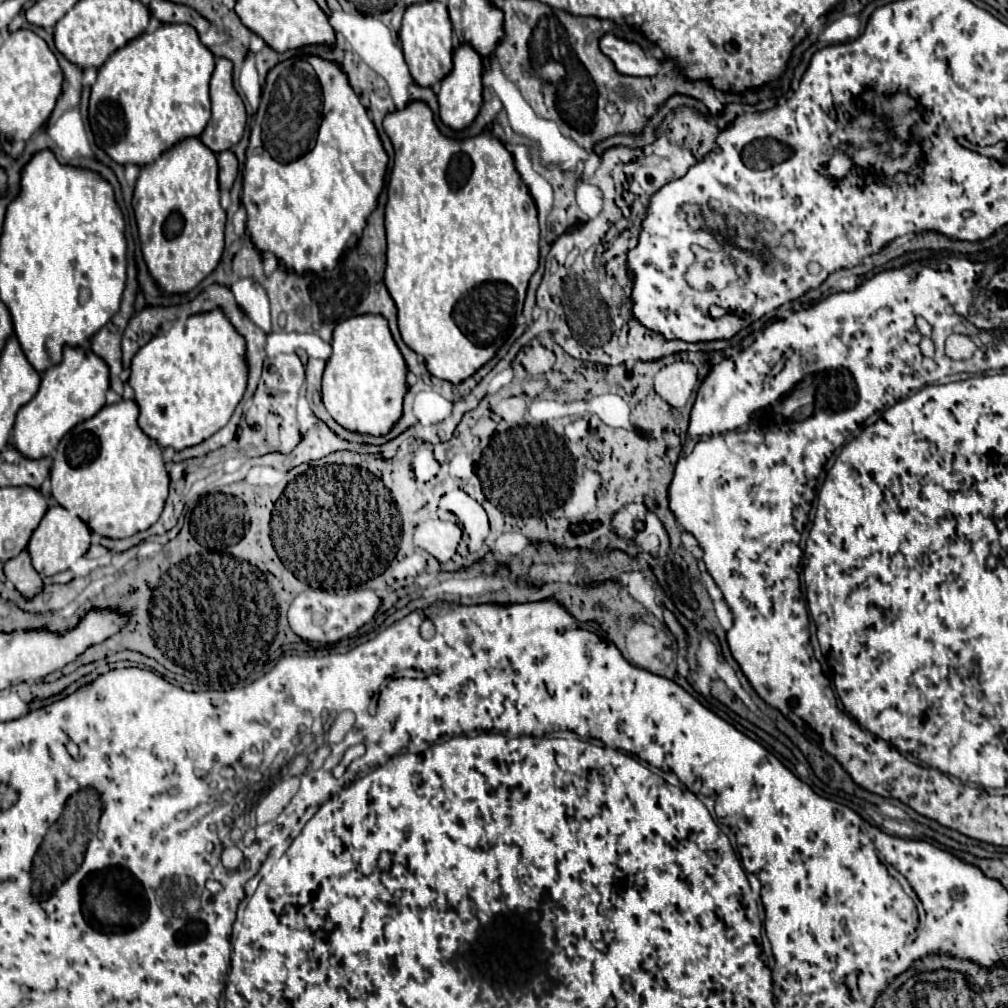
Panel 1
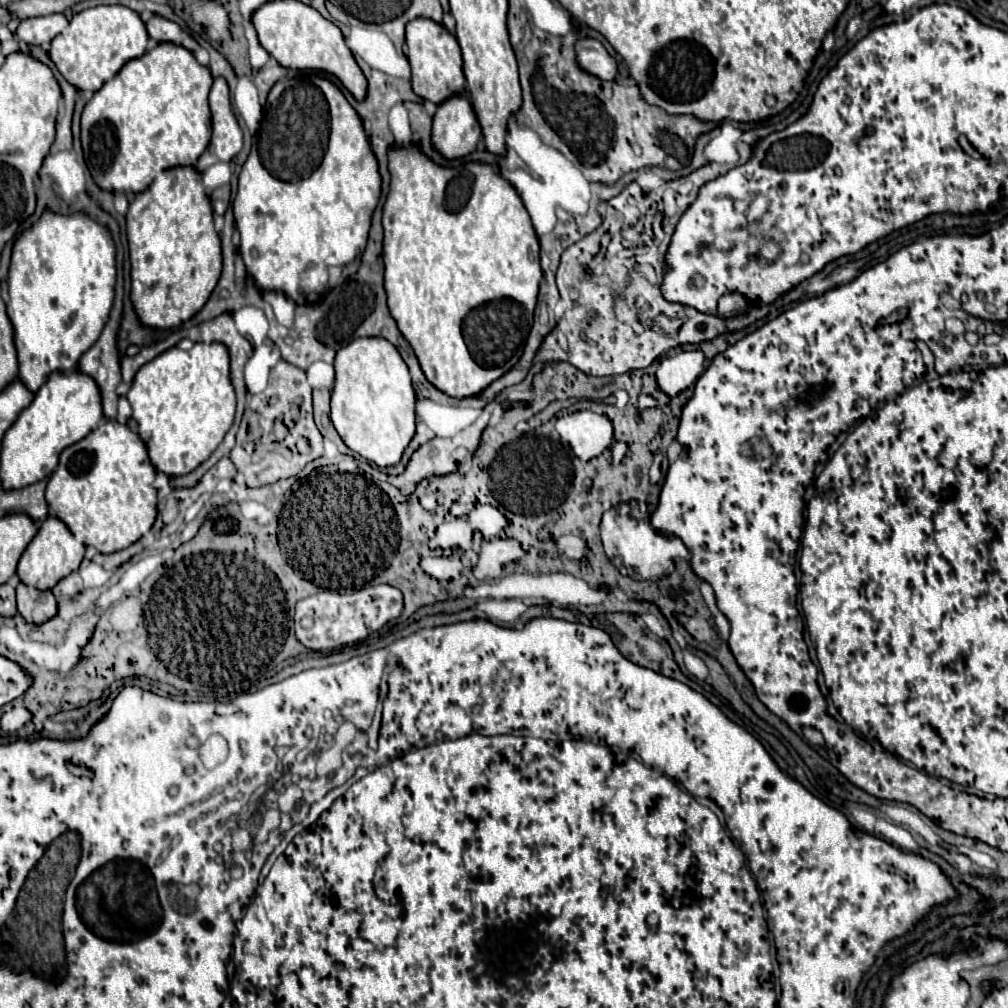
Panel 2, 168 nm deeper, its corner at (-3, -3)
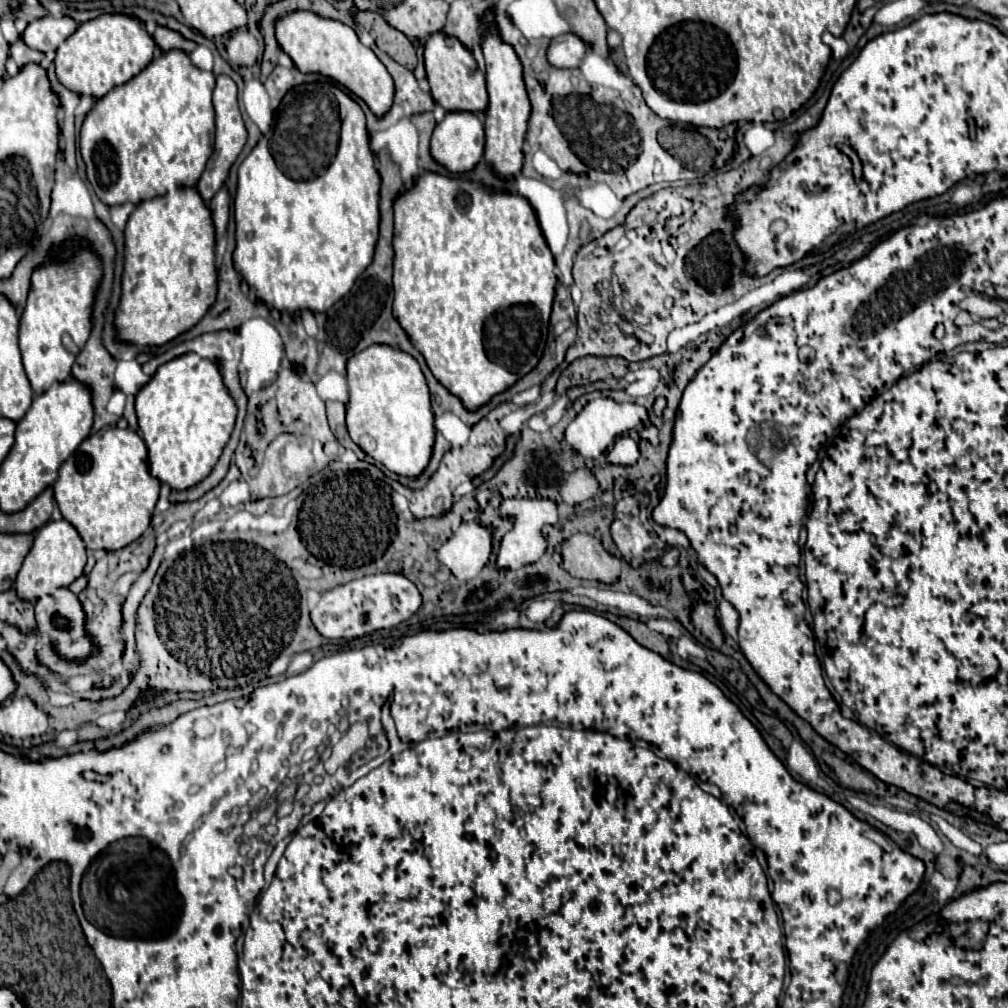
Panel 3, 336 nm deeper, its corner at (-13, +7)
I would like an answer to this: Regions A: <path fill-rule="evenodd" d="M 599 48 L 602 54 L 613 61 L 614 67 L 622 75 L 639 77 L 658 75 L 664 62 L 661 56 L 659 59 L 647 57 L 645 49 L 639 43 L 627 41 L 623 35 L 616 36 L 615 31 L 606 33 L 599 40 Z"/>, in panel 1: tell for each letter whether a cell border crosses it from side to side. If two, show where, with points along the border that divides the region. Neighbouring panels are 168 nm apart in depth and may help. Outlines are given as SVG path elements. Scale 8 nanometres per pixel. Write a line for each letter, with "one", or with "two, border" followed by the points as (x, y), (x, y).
A: one

